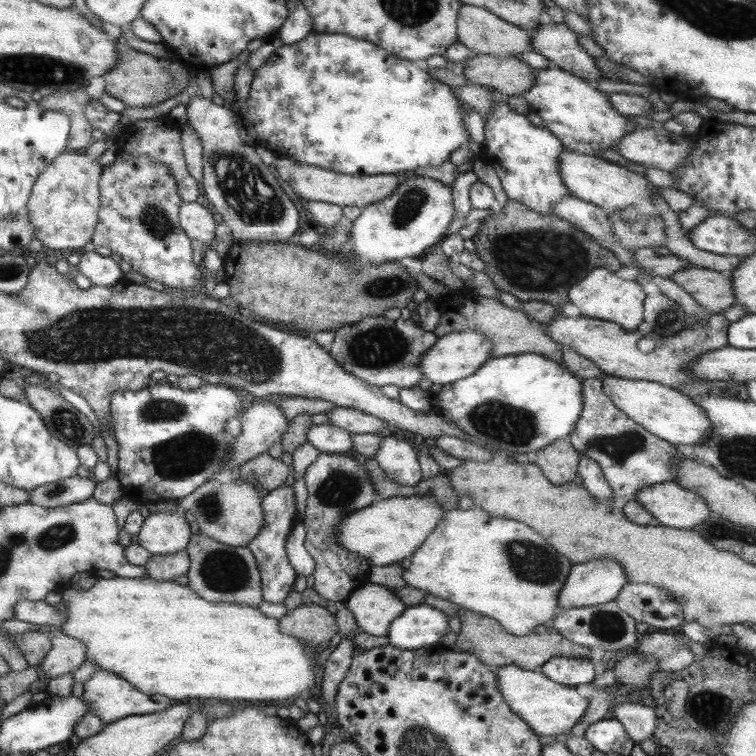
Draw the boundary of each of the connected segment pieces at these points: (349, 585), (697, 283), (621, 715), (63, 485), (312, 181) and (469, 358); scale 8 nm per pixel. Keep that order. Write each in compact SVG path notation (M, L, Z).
M319 453L302 476L307 498L303 512L305 517L300 522L306 532L303 546L314 560L312 587L319 596L333 602L345 601L353 590L368 582L371 564L359 555L339 547L333 539L333 530L341 518L371 505L375 500L375 489L361 460L359 456L344 453Z
M689 265L669 276L707 313L722 313L734 305L732 279L719 271Z
M627 700L619 705L614 704L609 713L608 717L613 717L613 719L619 721L627 736L637 745L641 740L652 737L656 718L649 702Z
M78 477L51 482L29 491L31 503L45 508L56 508L68 504L83 502L92 497L96 482L87 477Z
M277 158L274 170L278 178L285 182L287 189L311 202L327 202L337 206L357 206L365 207L375 205L376 202L383 201L393 194L398 186L397 178L392 174L377 174L372 176L352 176L339 174L335 171L322 170L320 167L310 166L296 162L292 159Z
M452 330L449 334L436 337L435 344L429 350L425 350L425 354L419 358L417 367L423 373L421 378L427 378L433 384L447 385L475 373L477 368L488 360L489 354L491 354L491 339L487 339L479 331Z

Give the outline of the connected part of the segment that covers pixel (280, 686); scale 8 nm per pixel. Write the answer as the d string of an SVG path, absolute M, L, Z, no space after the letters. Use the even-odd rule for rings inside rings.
M147 576L141 578L97 578L95 584L89 590L75 590L67 587L60 591L61 600L65 603L67 616L58 627L59 632L75 638L85 644L86 659L94 661L99 670L113 672L132 684L135 689L145 695L159 695L171 699L173 702L192 702L195 700L215 700L217 702L233 702L233 700L292 700L297 694L310 692L315 688L315 666L311 658L305 654L303 646L293 635L285 635L277 626L277 620L263 615L257 607L238 605L228 602L207 602L189 587L177 584L173 581L158 581Z

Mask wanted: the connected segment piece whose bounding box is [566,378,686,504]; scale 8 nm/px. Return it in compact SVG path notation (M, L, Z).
M581 379L581 397L583 408L580 418L577 418L576 426L566 440L577 454L591 457L600 466L602 475L611 486L613 501L623 504L635 498L637 490L645 486L673 481L681 458L686 458L675 445L656 438L613 405L599 379Z

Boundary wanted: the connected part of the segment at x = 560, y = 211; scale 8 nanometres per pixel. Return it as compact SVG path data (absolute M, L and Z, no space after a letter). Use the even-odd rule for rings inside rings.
M568 195L551 206L551 210L553 215L569 222L603 248L615 252L621 258L622 264L622 268L615 271L615 274L632 281L639 276L641 269L633 269L633 250L623 248L619 244L619 238L612 234L607 216L599 207Z

